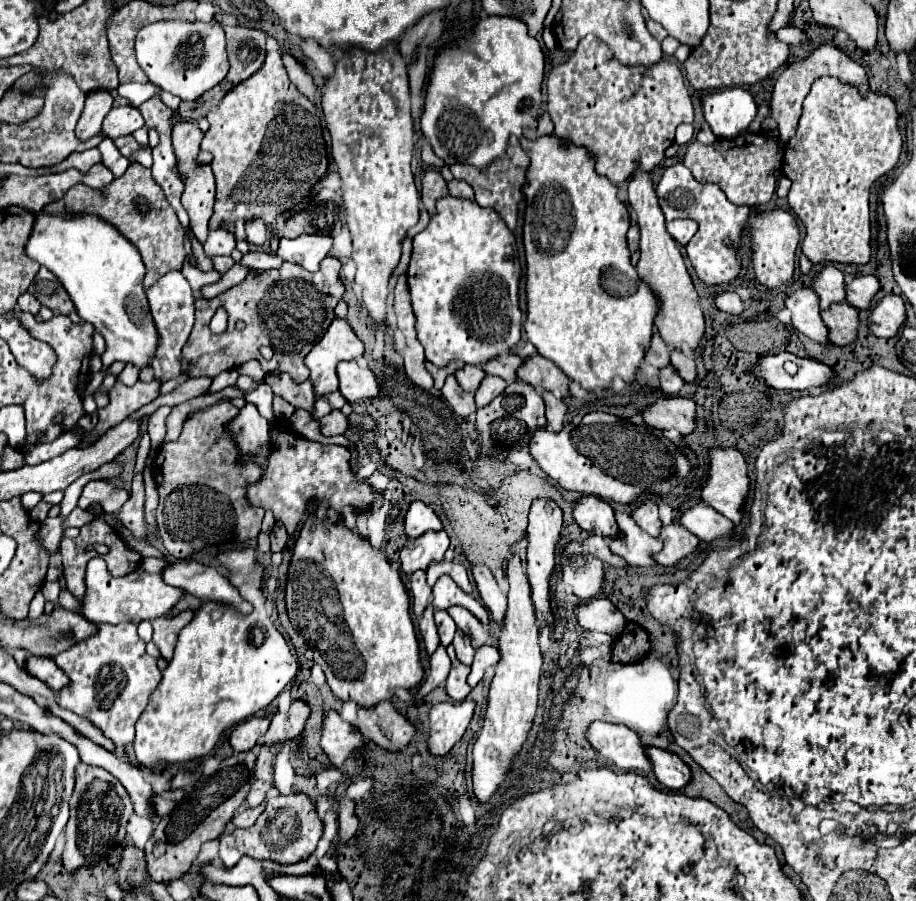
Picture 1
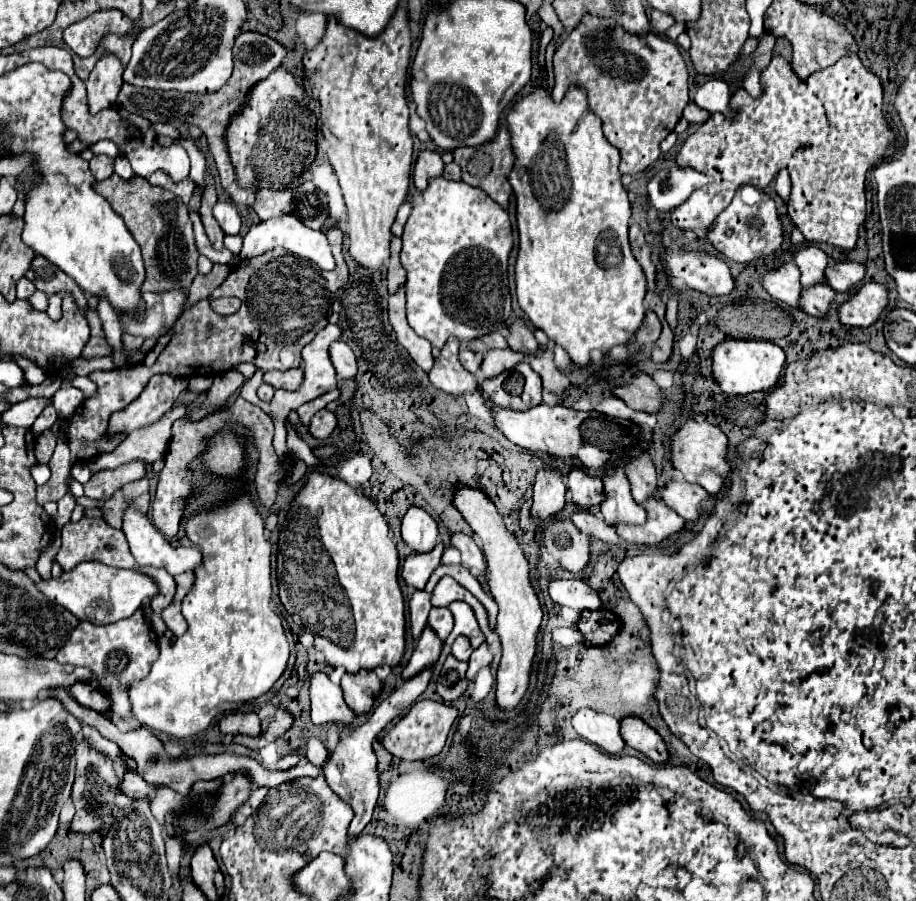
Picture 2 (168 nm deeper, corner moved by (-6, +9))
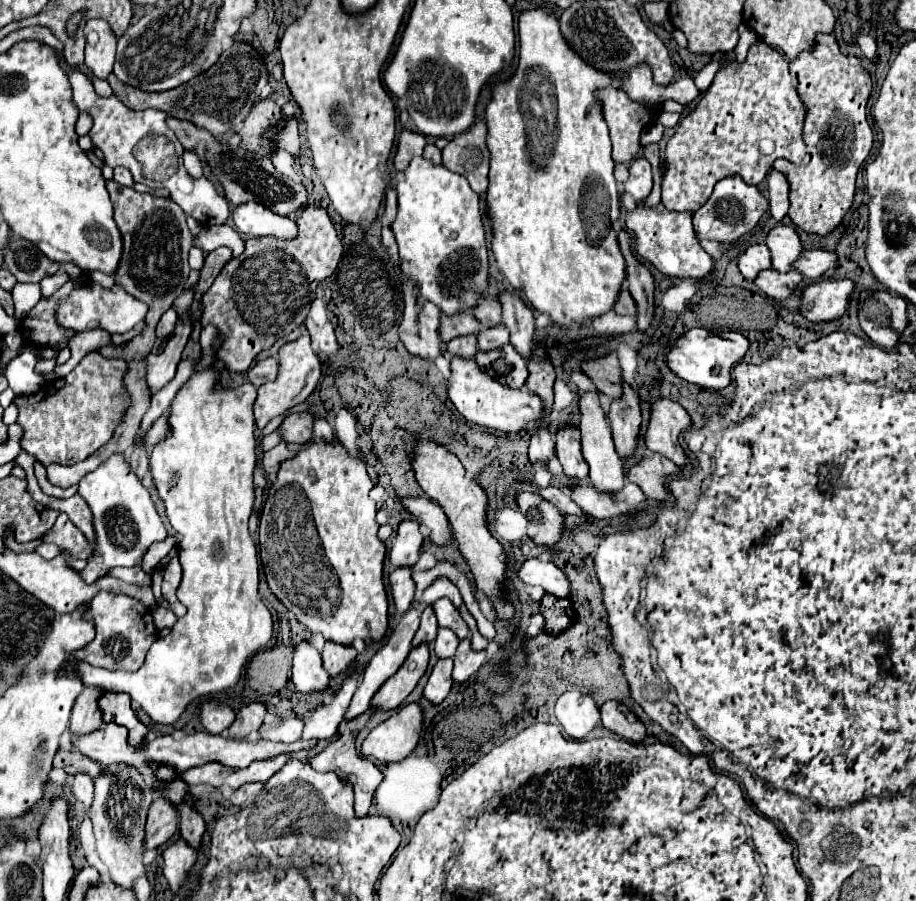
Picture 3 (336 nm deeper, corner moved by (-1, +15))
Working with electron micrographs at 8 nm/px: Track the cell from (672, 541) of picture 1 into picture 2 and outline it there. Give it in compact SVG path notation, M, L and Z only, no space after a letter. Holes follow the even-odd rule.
M652 497L644 503L644 509L648 513L648 521L644 525L616 525L622 539L638 545L660 545L664 539L684 529L684 519L680 519L680 515L662 501Z

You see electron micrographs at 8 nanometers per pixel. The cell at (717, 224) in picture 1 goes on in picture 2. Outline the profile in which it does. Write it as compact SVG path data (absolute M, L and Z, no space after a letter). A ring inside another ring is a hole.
M672 165L668 169L658 171L648 183L648 201L658 211L674 211L696 187L704 187L712 183L706 175L692 171L690 167Z

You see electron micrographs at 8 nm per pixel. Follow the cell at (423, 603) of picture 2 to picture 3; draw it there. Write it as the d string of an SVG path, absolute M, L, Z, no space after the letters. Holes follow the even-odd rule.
M411 607L397 623L395 631L391 633L389 641L373 655L371 663L363 671L363 681L355 691L355 697L351 699L351 705L347 707L347 713L343 715L345 721L355 719L363 715L369 709L371 697L377 693L377 689L403 665L405 657L411 651L411 641L419 629L419 611Z

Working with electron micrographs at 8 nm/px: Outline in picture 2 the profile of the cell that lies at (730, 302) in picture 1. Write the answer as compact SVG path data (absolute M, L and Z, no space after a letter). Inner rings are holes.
M670 249L668 267L672 277L682 279L688 287L706 293L708 297L730 295L736 287L730 267L722 259L708 253Z

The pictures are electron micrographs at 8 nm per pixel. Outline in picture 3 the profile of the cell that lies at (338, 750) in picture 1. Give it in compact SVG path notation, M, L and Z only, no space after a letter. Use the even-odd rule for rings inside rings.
M307 639L295 645L293 667L291 667L293 683L301 693L321 693L329 685L329 675L323 669L321 653L313 649Z

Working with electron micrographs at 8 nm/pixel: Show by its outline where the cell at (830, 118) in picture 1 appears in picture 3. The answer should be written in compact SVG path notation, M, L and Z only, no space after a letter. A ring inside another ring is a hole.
M823 35L815 37L815 49L807 53L799 53L793 61L789 61L789 73L793 81L797 83L795 89L807 105L807 121L803 123L803 139L807 143L813 143L809 147L807 163L795 165L789 161L775 161L773 169L781 171L789 183L789 217L791 221L803 229L805 233L817 233L817 235L827 235L831 233L843 219L843 215L849 211L855 195L855 179L857 171L867 159L871 145L873 145L873 129L867 121L867 99L871 93L871 77L861 65L853 65L847 55L839 51L839 45L833 35Z

